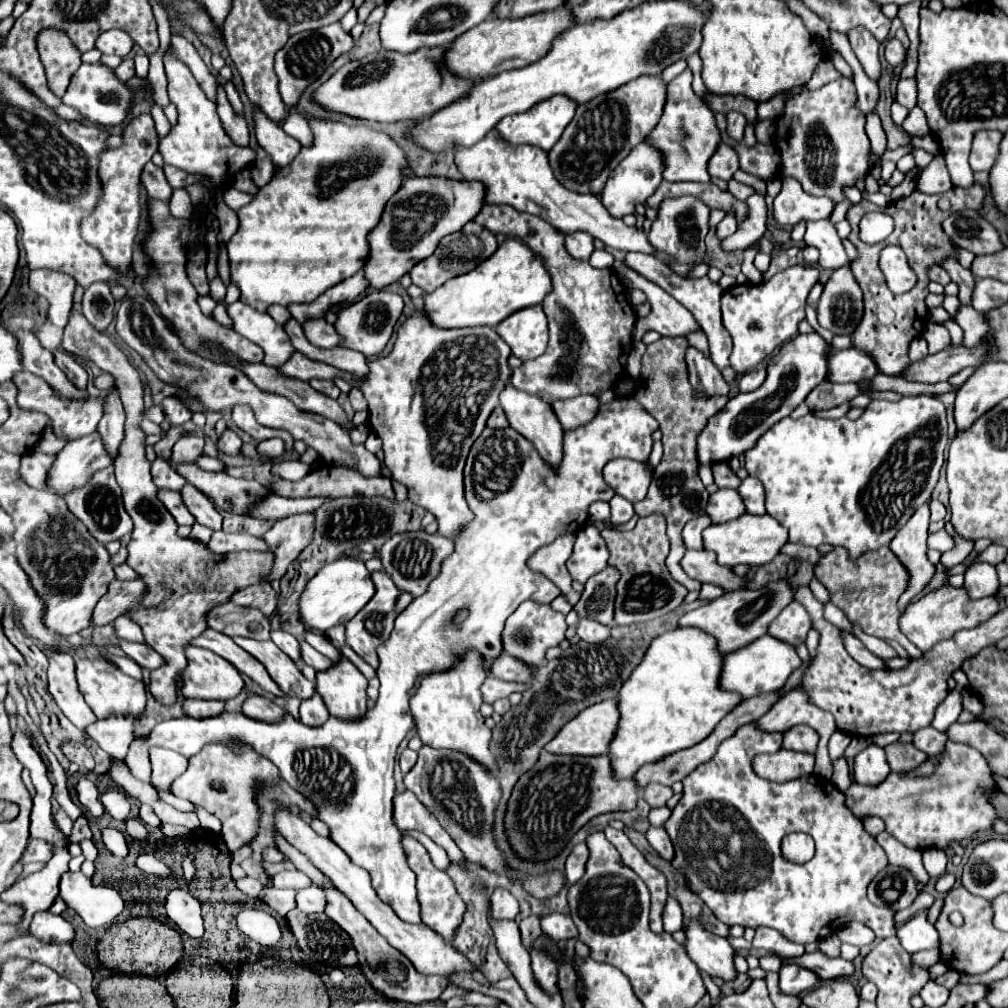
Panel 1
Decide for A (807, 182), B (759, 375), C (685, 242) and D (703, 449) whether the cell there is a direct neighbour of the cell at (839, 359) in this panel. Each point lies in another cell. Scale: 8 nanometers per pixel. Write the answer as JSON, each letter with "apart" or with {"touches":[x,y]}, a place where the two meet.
{"A":"apart","B":"apart","C":"apart","D":{"touches":[827,368]}}

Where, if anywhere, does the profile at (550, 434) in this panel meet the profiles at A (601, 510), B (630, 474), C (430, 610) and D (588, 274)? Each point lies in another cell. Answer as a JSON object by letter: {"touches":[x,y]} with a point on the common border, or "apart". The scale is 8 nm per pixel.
{"A":"apart","B":"apart","C":{"touches":[536,449]},"D":{"touches":[531,392]}}

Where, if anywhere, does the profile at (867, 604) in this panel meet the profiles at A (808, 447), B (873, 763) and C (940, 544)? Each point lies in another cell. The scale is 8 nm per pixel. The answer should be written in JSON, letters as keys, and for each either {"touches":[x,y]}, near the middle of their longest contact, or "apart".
{"A":{"touches":[860,554]},"B":"apart","C":"apart"}

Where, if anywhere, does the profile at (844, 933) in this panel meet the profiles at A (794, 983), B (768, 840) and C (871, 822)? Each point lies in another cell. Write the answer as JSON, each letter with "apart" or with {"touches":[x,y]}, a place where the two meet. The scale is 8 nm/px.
{"A":"apart","B":{"touches":[862,923]},"C":"apart"}

